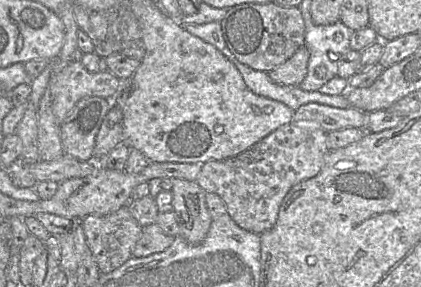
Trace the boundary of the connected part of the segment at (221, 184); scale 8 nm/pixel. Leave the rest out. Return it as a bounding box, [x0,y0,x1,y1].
[195,122,329,235]

